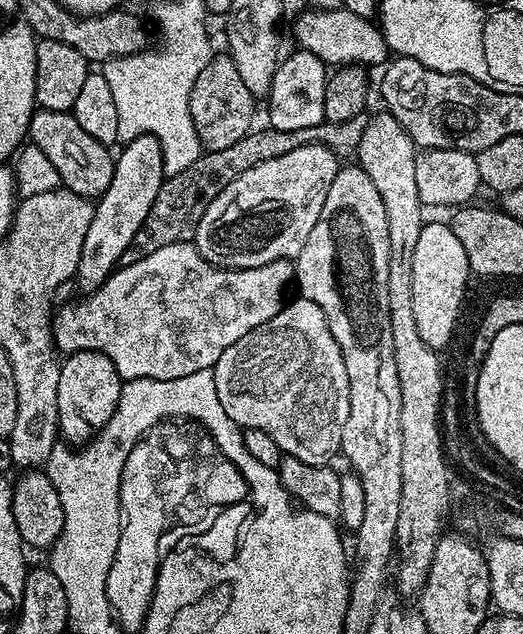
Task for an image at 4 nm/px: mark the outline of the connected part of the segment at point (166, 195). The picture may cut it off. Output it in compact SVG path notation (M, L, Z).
M365 112L348 121L322 121L314 128L300 128L298 132L282 132L280 129L269 126L262 126L260 129L257 127L250 130L246 137L238 140L230 148L211 150L201 154L194 164L190 164L189 168L171 174L165 179L162 188L158 190L153 207L150 208L149 215L142 222L134 240L127 246L126 252L120 257L121 265L129 266L136 263L150 253L158 251L159 248L164 248L167 244L191 241L196 235L196 228L202 216L205 215L206 208L213 203L218 193L226 188L231 180L236 180L247 169L254 168L256 164L282 156L283 153L304 146L311 140L323 142L335 152L337 157L353 157L361 144L362 133L365 132L370 118L371 115Z

